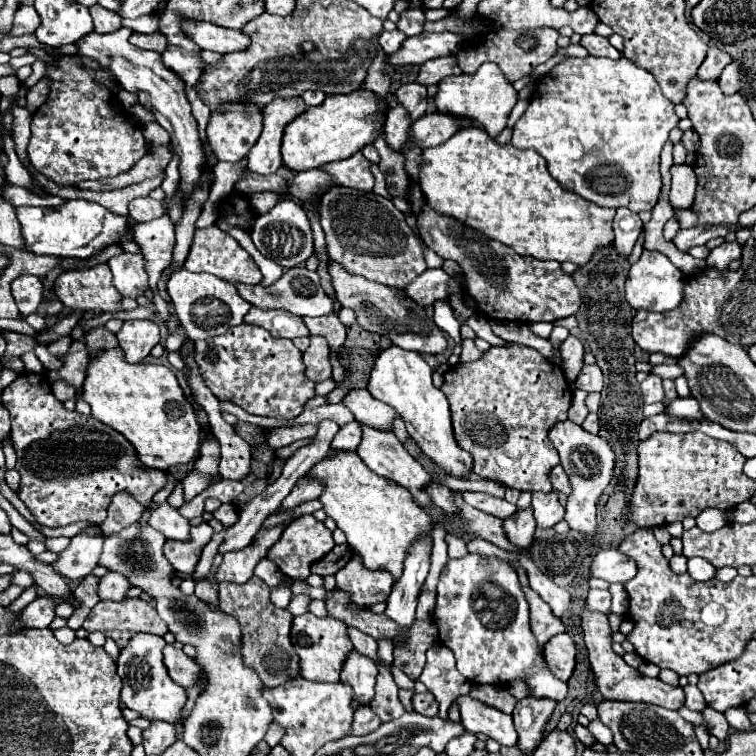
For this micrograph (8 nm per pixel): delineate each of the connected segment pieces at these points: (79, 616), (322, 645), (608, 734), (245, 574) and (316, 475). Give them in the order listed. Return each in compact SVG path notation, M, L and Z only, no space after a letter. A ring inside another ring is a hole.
M90 575L90 577L84 577L84 579L80 581L80 585L74 589L74 599L78 601L78 607L74 609L72 617L70 617L68 623L66 623L66 625L72 627L74 631L76 631L78 627L82 627L82 623L84 623L84 619L88 617L90 609L100 601L100 597L98 597L98 581L100 581L100 577Z
M312 613L294 617L292 629L290 629L290 641L294 645L296 655L300 657L300 675L308 681L338 681L342 661L346 659L346 653L352 649L352 643L346 633L344 621L338 621L334 617L314 617Z
M599 718L590 721L590 725L588 725L587 728L590 729L590 732L595 739L602 745L610 745L610 743L613 743L612 732L600 721Z
M284 523L270 529L270 531L260 531L254 537L254 543L248 545L246 549L236 551L236 553L226 553L222 565L214 573L216 583L222 583L222 581L230 581L230 583L238 583L238 585L246 583L252 577L252 571L254 571L256 563L266 555L268 547L274 541L278 541L278 537L282 533L282 527L284 527Z
M334 451L334 455L318 461L308 475L310 479L322 483L324 489L318 497L324 505L322 509L346 533L348 545L362 557L364 565L368 569L390 571L394 573L394 579L398 579L402 575L406 549L418 533L430 529L432 525L426 511L410 497L410 491L370 473L354 451Z

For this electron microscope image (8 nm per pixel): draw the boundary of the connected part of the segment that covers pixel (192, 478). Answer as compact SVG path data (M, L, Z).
M214 435L206 437L202 441L200 457L194 463L194 469L182 479L184 487L184 501L192 501L198 493L202 493L212 481L220 479L218 473L218 461L220 461L220 443Z

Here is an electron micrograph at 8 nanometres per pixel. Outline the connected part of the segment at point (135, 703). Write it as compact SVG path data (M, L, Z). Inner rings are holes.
M136 633L128 641L126 649L120 651L116 667L118 667L118 675L124 681L122 701L128 709L138 711L148 721L162 719L162 721L174 723L180 715L180 709L184 707L186 691L170 679L166 665L162 663L162 649L164 647L166 647L164 637L158 637L152 633Z

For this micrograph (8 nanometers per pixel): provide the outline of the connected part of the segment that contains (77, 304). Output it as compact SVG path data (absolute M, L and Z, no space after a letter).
M106 263L84 271L64 271L56 283L54 291L58 299L70 307L80 311L120 311L120 293L112 285L112 273Z

